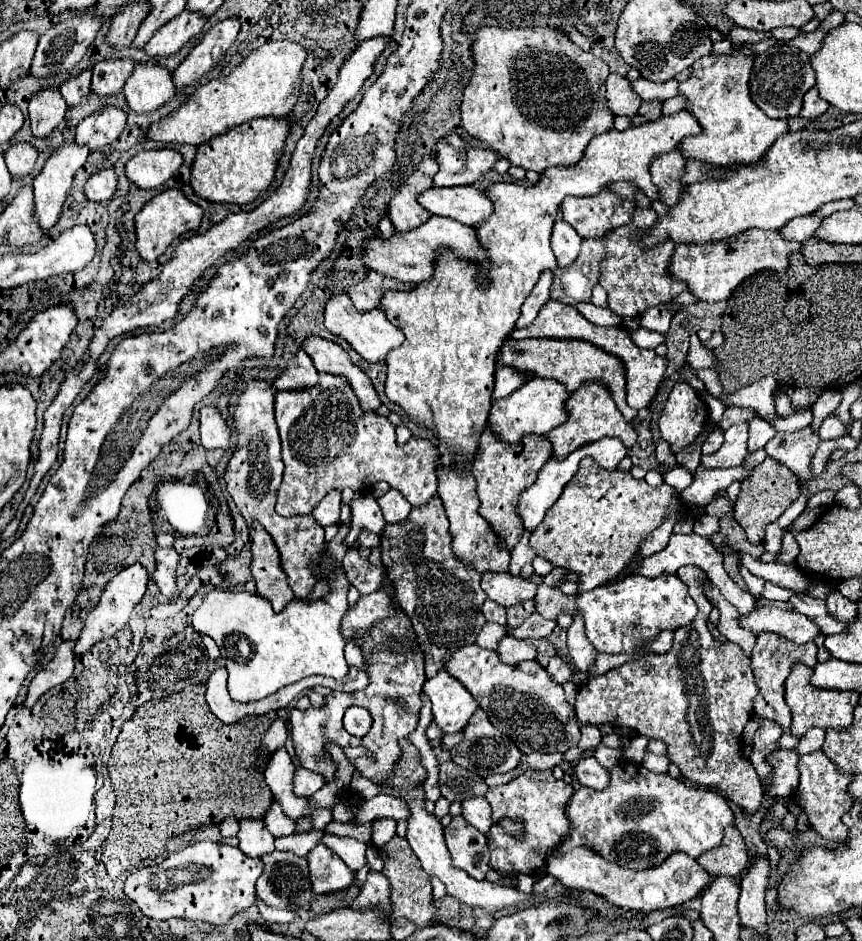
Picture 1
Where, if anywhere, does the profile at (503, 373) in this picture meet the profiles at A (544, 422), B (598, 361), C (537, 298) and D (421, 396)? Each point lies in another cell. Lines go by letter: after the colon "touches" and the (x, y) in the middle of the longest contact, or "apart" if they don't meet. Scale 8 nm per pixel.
A: touches (513, 391)
B: touches (516, 369)
C: apart
D: touches (494, 382)

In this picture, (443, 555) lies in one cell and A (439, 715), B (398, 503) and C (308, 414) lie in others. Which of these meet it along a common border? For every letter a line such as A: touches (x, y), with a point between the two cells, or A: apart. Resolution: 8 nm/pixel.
A: touches (435, 674)
B: touches (402, 519)
C: touches (425, 502)

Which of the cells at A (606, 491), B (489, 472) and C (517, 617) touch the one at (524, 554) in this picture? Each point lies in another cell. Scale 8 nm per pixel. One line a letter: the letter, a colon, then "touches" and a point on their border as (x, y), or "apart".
A: touches (530, 547)
B: touches (518, 541)
C: apart

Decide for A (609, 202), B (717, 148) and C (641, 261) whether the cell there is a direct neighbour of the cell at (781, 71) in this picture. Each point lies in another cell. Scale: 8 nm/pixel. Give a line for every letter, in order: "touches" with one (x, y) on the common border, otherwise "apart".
A: apart
B: touches (754, 101)
C: apart

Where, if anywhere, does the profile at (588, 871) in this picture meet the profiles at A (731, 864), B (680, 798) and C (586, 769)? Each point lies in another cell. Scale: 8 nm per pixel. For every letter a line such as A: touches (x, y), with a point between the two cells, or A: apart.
A: touches (703, 868)
B: touches (623, 866)
C: apart

